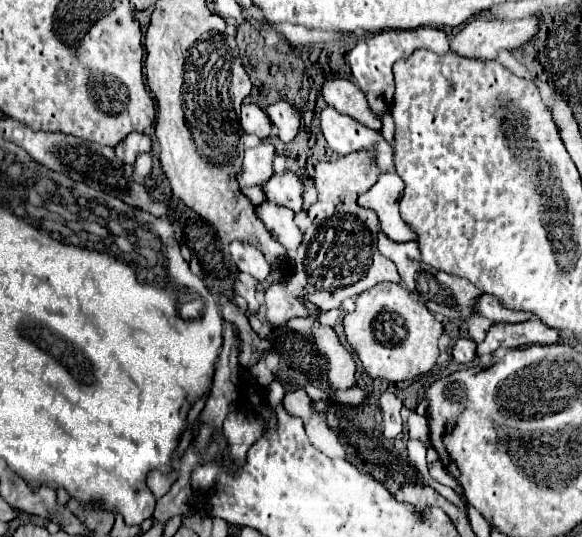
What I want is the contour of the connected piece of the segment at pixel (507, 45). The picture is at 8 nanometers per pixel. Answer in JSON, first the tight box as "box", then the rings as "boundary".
{"box":[450,16,540,60],"boundary":[[[526,16],[522,20],[486,20],[486,18],[474,18],[470,20],[452,40],[450,48],[468,58],[484,58],[484,60],[496,60],[498,50],[514,50],[530,42],[540,30],[540,20],[536,16]]]}

